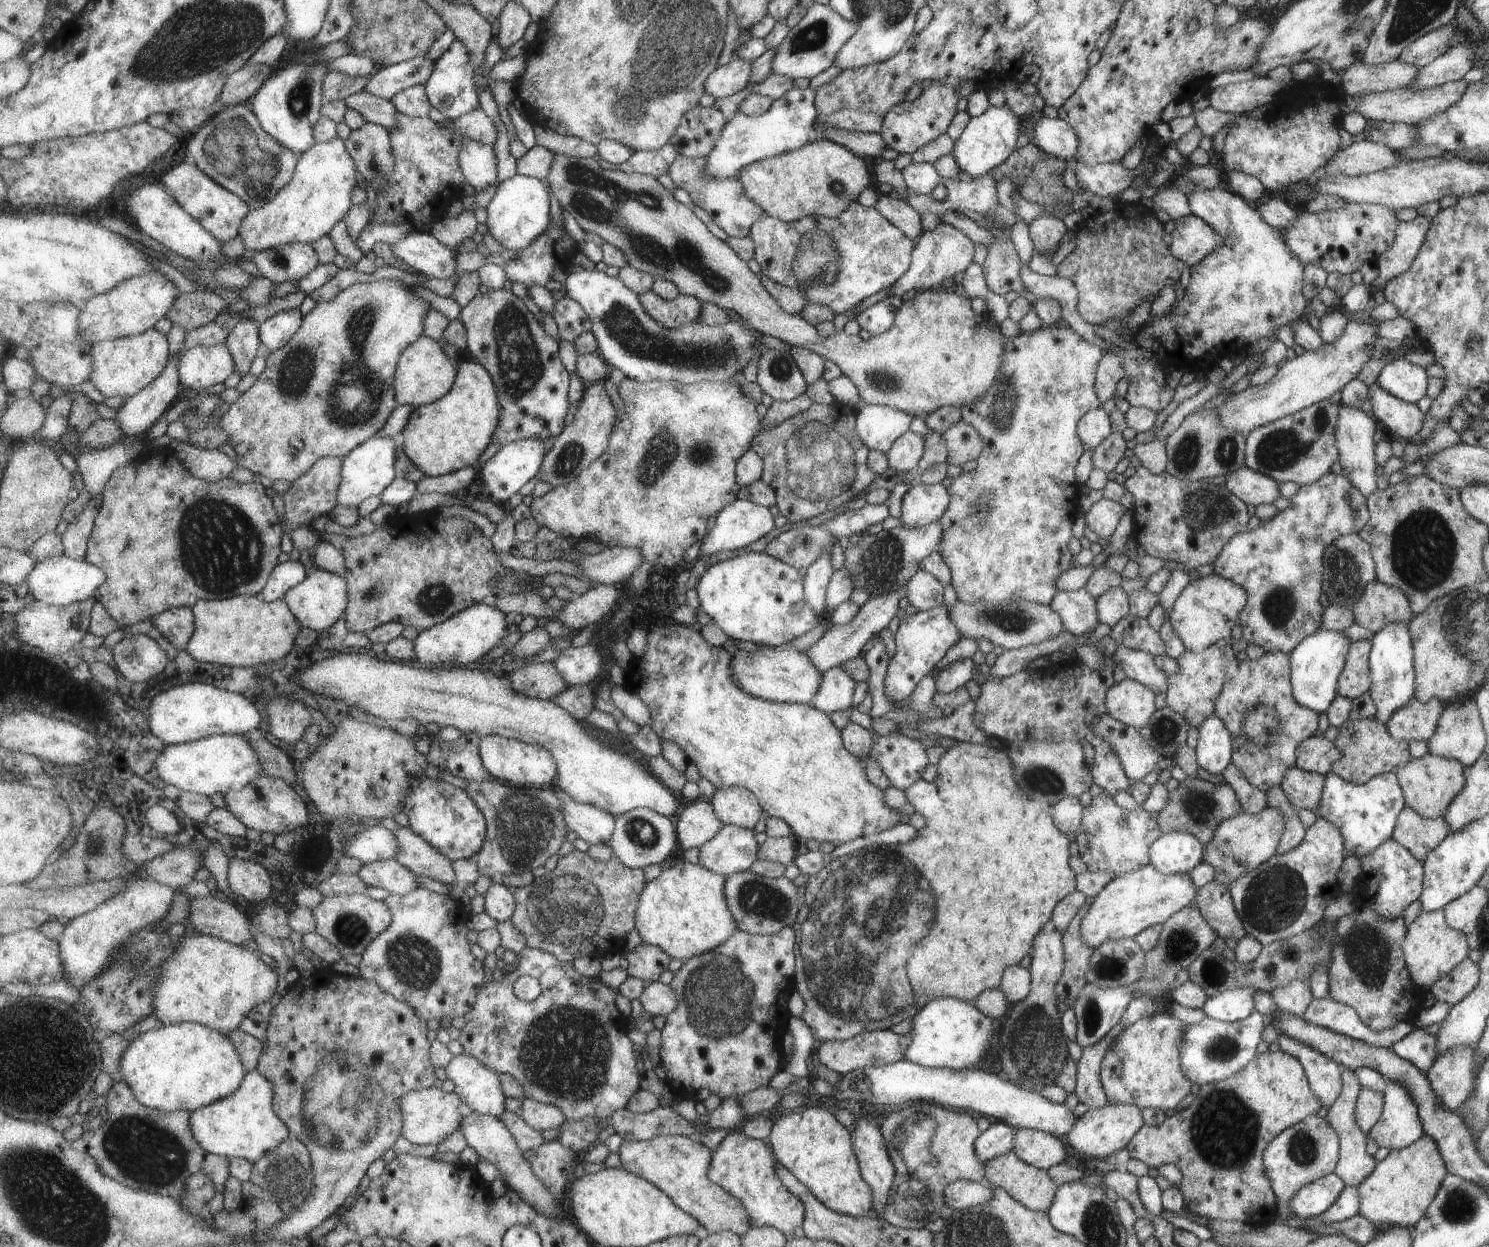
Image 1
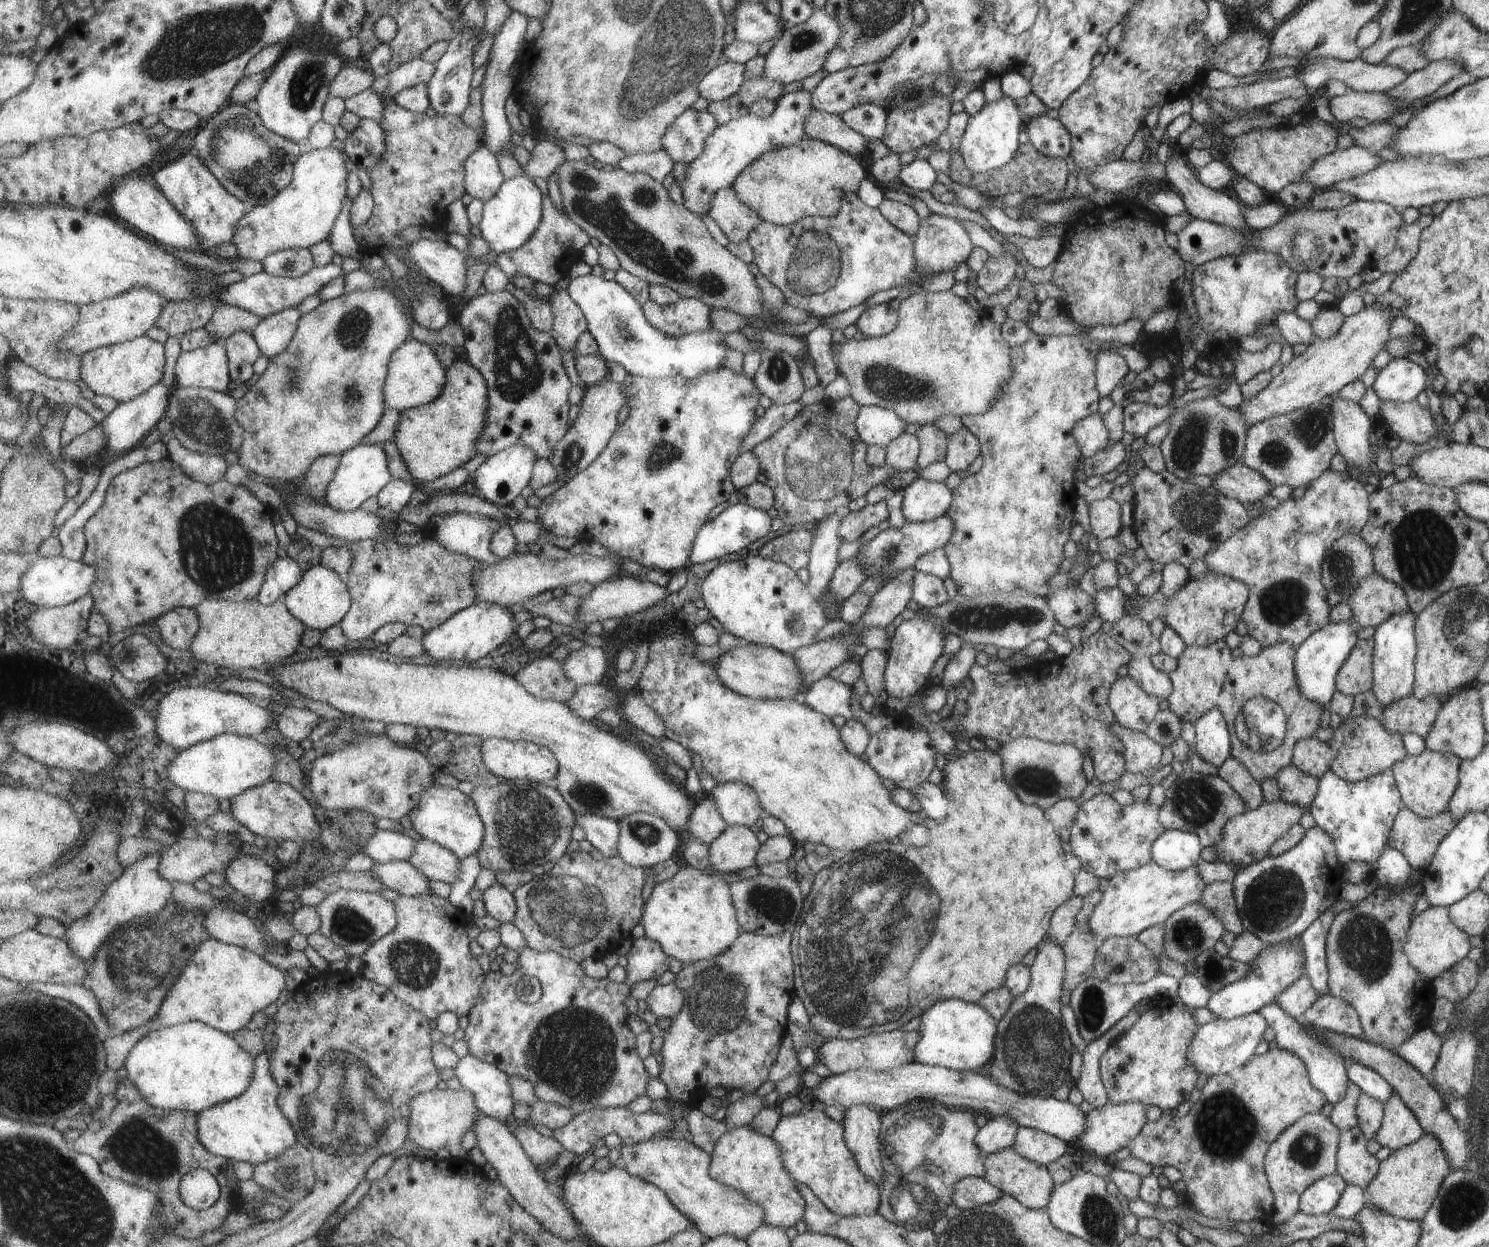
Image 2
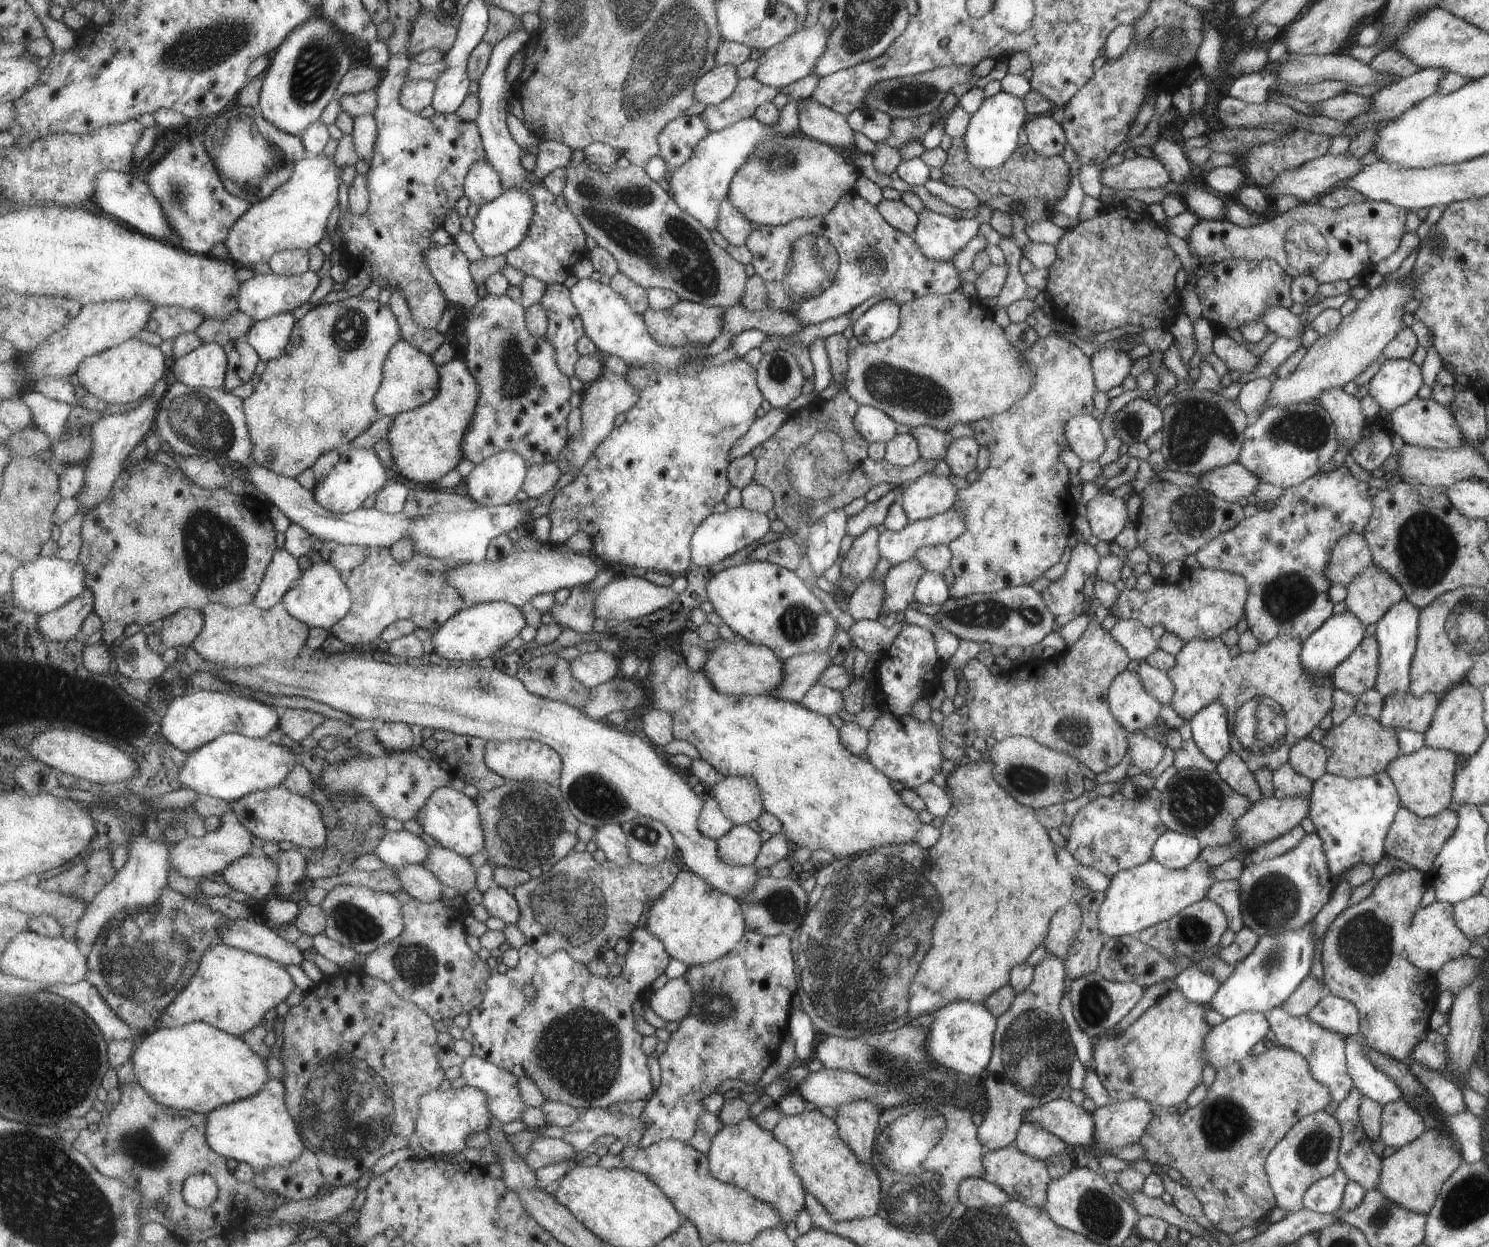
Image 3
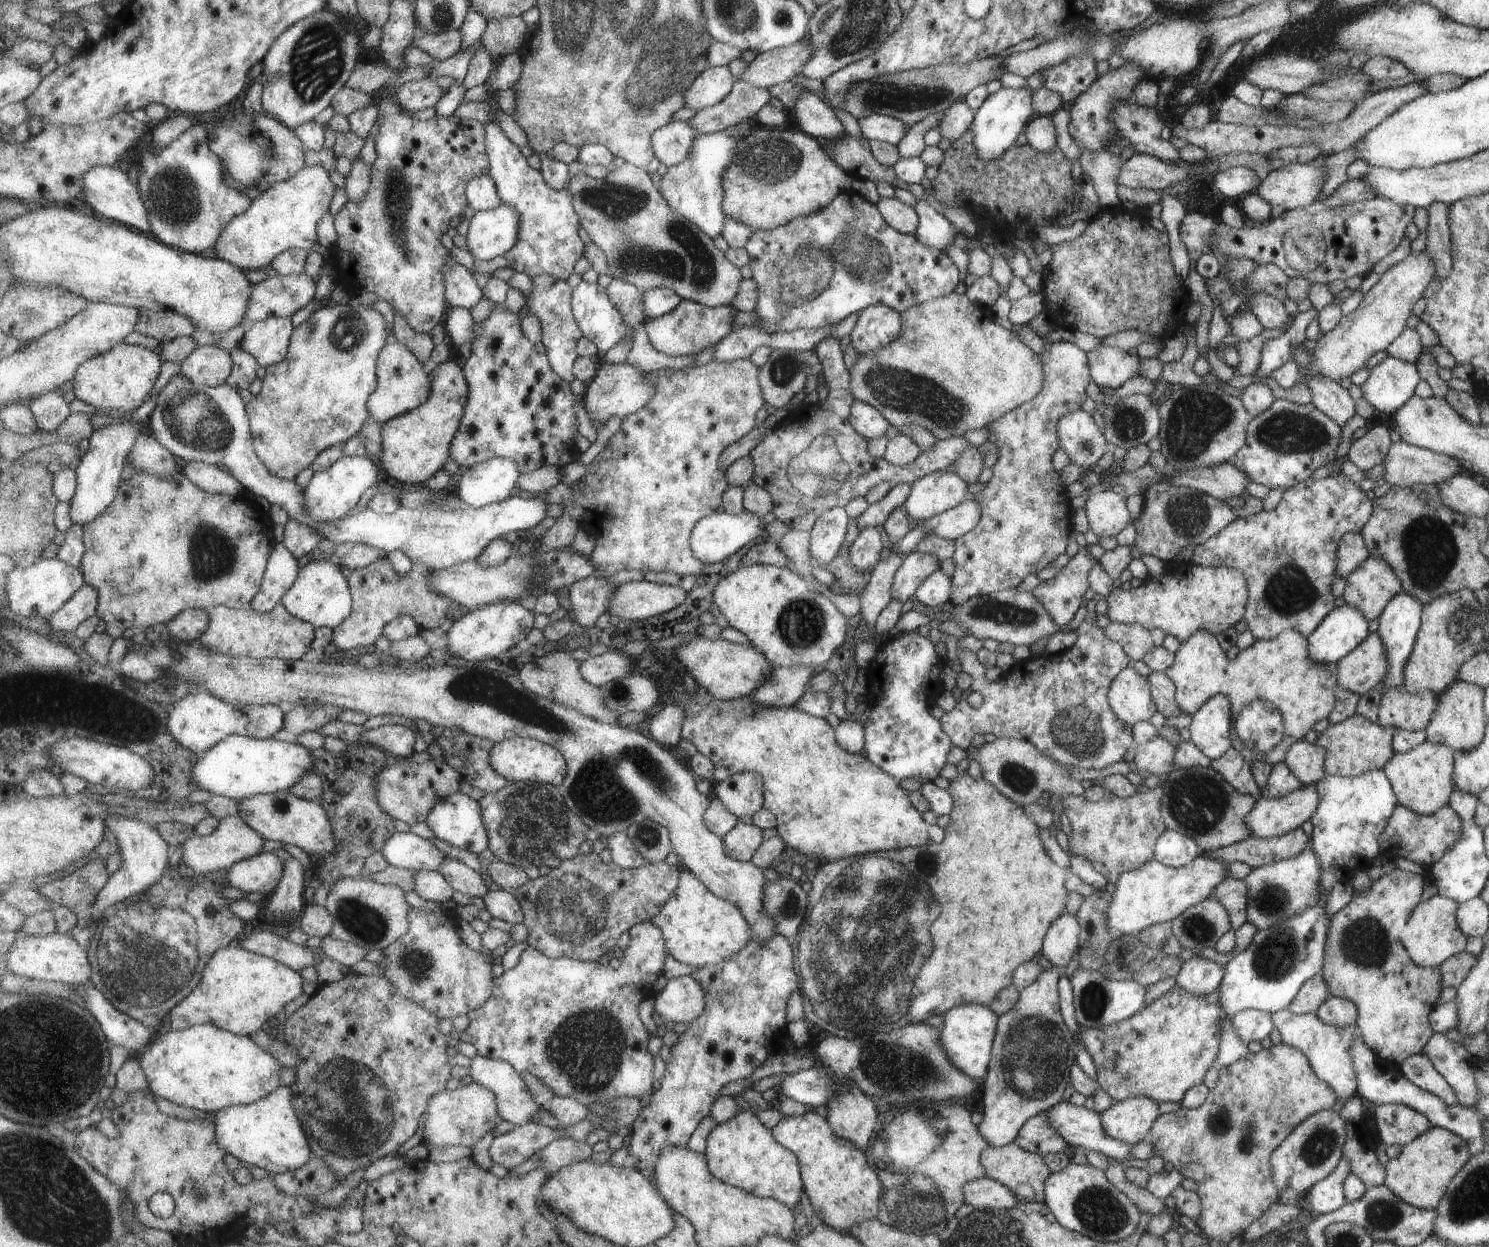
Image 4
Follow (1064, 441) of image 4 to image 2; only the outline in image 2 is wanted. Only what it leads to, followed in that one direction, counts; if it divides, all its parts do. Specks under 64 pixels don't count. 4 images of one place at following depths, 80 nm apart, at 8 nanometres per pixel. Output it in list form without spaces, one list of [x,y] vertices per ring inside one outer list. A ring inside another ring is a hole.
[[[1096,411],[1089,414],[1074,426],[1074,438],[1078,440],[1082,457],[1093,456],[1097,450],[1103,450],[1107,445],[1107,429],[1103,425],[1102,415]]]

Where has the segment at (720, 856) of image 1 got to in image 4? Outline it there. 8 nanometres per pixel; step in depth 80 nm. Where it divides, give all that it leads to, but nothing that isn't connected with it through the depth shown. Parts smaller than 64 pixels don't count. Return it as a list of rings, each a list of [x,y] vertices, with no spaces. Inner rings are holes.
[[[740,822],[723,837],[723,842],[731,858],[741,862],[752,861],[759,851],[759,846],[762,845],[761,829],[753,823]]]

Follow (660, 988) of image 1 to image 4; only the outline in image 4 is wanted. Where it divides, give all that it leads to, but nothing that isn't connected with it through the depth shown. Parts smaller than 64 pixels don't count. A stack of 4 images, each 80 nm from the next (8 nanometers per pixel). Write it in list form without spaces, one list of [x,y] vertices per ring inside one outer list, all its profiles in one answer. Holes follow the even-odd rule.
[[[681,976],[668,983],[651,999],[653,1008],[665,1021],[694,1022],[705,1012],[706,991],[690,976]]]

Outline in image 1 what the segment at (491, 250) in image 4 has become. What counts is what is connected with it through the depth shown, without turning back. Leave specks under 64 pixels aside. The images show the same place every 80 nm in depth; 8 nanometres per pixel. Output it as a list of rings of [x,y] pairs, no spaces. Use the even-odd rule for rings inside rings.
[[[517,174],[498,185],[487,211],[485,224],[494,239],[505,249],[523,251],[543,235],[551,224],[551,194],[547,190],[546,181]]]

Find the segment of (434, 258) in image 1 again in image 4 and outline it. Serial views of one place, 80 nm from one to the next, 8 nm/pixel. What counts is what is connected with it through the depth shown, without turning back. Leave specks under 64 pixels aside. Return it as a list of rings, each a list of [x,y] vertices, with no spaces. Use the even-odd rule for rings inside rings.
[[[449,252],[447,265],[443,266],[443,278],[446,283],[446,300],[455,308],[470,309],[481,302],[484,290],[477,284],[472,270],[454,260]]]

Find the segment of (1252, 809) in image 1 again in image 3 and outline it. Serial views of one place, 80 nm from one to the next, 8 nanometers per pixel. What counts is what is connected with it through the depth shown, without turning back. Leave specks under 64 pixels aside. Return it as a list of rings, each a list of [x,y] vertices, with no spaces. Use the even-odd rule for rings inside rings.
[[[1233,751],[1227,753],[1219,761],[1214,771],[1239,794],[1245,795],[1251,804],[1257,802],[1263,796],[1260,793],[1258,784],[1255,782],[1254,774],[1247,768]]]

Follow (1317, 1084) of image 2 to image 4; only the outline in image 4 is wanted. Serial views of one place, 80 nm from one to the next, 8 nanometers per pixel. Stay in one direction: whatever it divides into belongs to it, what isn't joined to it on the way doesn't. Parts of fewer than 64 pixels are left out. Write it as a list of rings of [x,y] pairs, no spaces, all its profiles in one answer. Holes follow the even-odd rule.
[[[1286,1009],[1271,1014],[1276,1030],[1281,1035],[1281,1043],[1297,1048],[1309,1060],[1311,1071],[1318,1080],[1325,1082],[1339,1100],[1346,1100],[1356,1093],[1355,1072],[1349,1060],[1349,1046],[1355,1038],[1360,1038],[1356,1026],[1327,1026],[1314,1013],[1293,1014]]]

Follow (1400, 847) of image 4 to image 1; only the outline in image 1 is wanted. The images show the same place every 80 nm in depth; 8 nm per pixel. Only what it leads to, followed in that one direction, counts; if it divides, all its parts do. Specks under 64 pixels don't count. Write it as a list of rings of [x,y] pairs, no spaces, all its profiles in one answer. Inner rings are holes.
[[[1410,807],[1398,815],[1390,838],[1406,847],[1421,863],[1429,850],[1433,850],[1449,831],[1446,820],[1439,816],[1435,819],[1422,818]]]

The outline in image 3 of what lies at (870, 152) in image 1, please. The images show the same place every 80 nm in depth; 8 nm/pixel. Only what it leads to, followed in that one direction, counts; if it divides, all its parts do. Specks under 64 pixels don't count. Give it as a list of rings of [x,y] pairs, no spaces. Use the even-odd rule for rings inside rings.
[[[809,97],[799,104],[799,131],[804,137],[827,146],[856,149],[854,133],[847,126],[845,117],[813,102]]]

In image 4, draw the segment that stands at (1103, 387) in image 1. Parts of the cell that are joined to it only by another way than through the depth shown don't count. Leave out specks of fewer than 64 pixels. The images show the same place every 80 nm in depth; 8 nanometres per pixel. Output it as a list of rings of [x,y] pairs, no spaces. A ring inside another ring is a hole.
[[[1112,346],[1093,348],[1086,353],[1090,378],[1098,387],[1118,389],[1126,380],[1138,376],[1139,357]]]

